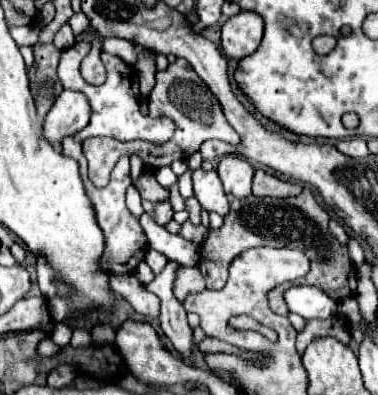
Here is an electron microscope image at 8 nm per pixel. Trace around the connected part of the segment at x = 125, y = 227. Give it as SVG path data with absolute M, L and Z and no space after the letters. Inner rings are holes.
M118 162L111 172L110 182L104 189L98 189L98 187L88 187L88 171L82 171L82 179L84 179L84 185L86 185L86 191L88 191L88 197L92 199L92 205L94 205L94 211L96 211L96 219L98 219L98 225L100 229L104 231L104 237L106 237L106 251L104 251L104 265L108 267L102 267L104 271L108 273L132 273L136 269L136 265L144 259L144 253L146 253L146 235L138 223L138 219L128 211L126 207L126 191L132 184L130 176L130 162Z

